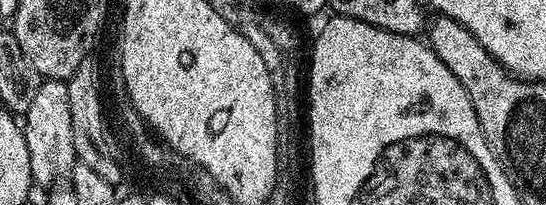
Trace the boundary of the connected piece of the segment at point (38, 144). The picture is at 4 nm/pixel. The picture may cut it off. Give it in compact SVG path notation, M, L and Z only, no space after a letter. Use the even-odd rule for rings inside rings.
M58 78L40 81L37 96L33 96L33 104L29 104L22 127L25 144L29 148L32 183L36 187L50 188L56 182L66 179L75 169L77 161L73 148L73 116L69 116L69 88L66 81Z

